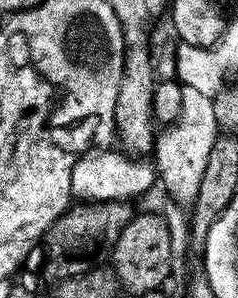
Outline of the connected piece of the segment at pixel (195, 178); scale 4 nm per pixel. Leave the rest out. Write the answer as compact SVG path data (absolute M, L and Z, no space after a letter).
M181 85L183 111L174 123L168 124L156 134L153 159L156 174L163 189L174 202L189 205L201 187L202 174L205 173L209 152L219 136L219 124L215 119L215 106L212 98Z

